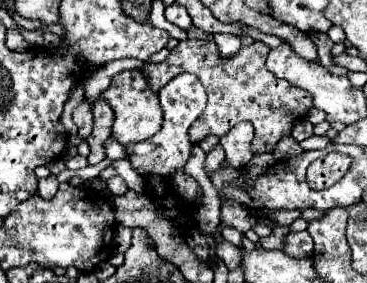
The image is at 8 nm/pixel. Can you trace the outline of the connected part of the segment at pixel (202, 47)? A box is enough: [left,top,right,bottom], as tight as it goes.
[140,40,314,154]

